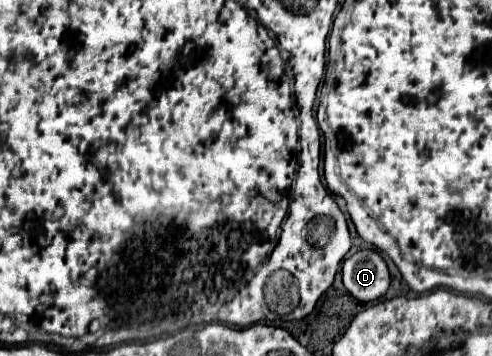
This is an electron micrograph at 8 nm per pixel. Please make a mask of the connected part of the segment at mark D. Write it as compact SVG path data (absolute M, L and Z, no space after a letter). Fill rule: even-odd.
M357 251L343 263L343 285L359 301L375 301L389 289L389 269L383 257L373 251Z

